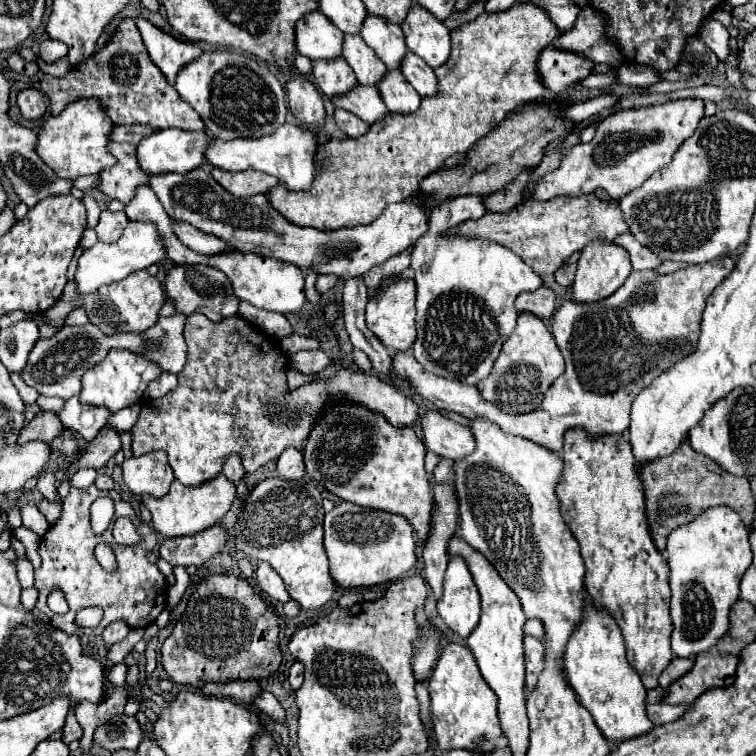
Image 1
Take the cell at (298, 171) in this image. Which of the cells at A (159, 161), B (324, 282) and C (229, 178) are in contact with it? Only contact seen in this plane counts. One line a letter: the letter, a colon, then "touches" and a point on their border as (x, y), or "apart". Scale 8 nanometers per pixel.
A: touches (204, 151)
B: apart
C: touches (247, 169)

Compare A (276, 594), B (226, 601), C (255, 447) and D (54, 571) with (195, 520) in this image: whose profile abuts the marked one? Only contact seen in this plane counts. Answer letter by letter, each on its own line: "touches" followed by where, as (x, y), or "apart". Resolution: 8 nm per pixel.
A: apart
B: apart
C: touches (198, 483)
D: touches (155, 530)

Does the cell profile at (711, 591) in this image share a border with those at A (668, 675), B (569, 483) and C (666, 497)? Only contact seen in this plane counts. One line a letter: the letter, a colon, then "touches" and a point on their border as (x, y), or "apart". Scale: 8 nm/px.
A: touches (683, 657)
B: touches (669, 603)
C: touches (701, 513)

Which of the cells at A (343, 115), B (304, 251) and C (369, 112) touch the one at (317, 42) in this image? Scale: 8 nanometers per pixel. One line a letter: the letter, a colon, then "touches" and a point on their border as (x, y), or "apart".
A: apart
B: apart
C: apart

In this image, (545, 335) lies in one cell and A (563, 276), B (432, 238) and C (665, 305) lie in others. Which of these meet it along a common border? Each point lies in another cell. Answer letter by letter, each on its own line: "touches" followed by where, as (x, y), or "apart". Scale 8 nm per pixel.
A: apart
B: touches (501, 350)
C: touches (545, 392)

